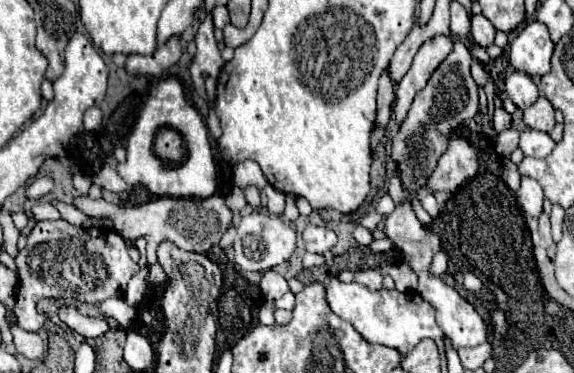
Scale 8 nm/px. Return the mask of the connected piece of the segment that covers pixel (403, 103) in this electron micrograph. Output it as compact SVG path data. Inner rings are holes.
M437 35L429 41L425 41L417 55L413 57L411 69L405 73L405 77L399 81L399 85L395 87L395 103L393 103L393 115L395 115L395 123L403 123L417 91L421 91L425 87L425 83L429 81L429 77L433 75L433 71L439 67L439 63L451 53L453 49L453 39L451 36Z

